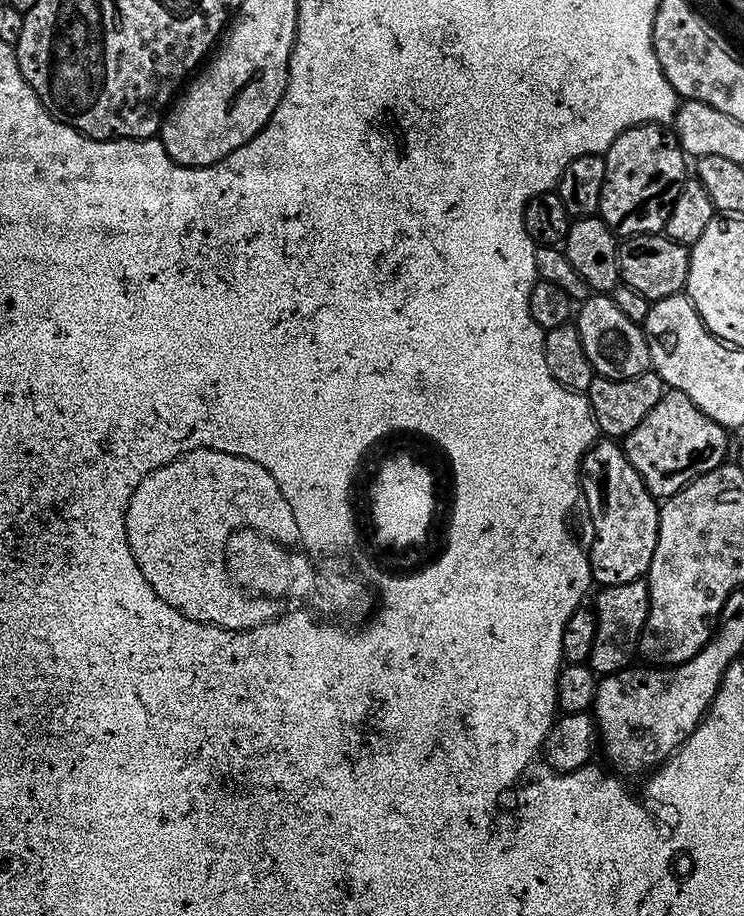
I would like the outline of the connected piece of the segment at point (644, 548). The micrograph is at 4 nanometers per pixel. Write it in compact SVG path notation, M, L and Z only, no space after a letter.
M604 443L592 449L586 464L587 471L589 468L592 472L601 472L608 483L604 492L604 513L596 528L596 545L590 548L592 571L595 583L600 586L634 584L643 581L652 569L660 537L661 505L648 491L627 455L612 445L615 443Z

